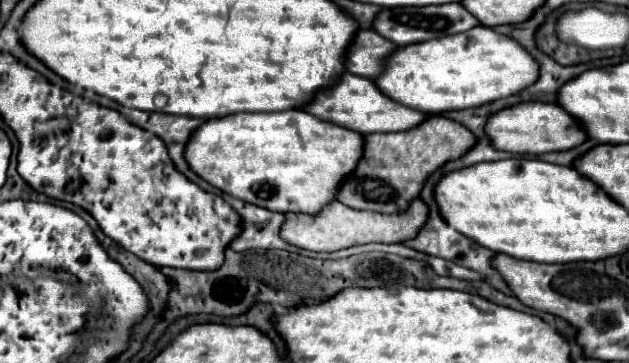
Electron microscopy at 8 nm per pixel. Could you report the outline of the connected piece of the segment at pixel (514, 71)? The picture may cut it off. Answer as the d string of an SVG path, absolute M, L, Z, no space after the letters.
M474 27L466 33L446 35L390 53L382 75L374 81L392 101L422 113L444 113L490 103L500 97L522 91L538 77L538 65L526 49L514 39L504 37L488 27Z

